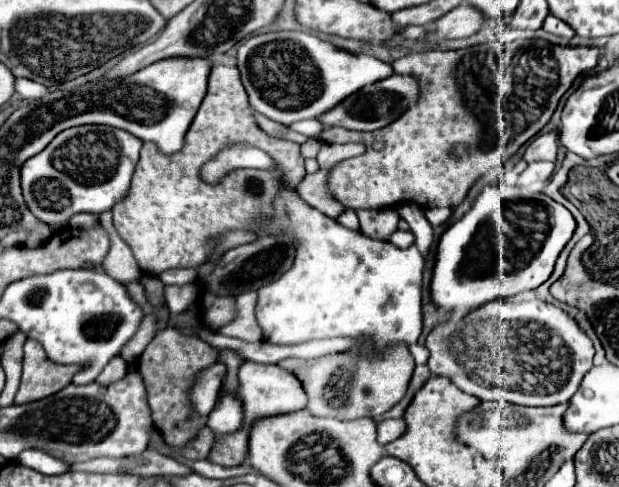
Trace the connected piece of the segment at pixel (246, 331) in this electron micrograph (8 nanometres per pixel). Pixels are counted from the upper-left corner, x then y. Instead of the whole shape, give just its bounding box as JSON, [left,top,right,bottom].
[220,291,262,341]

